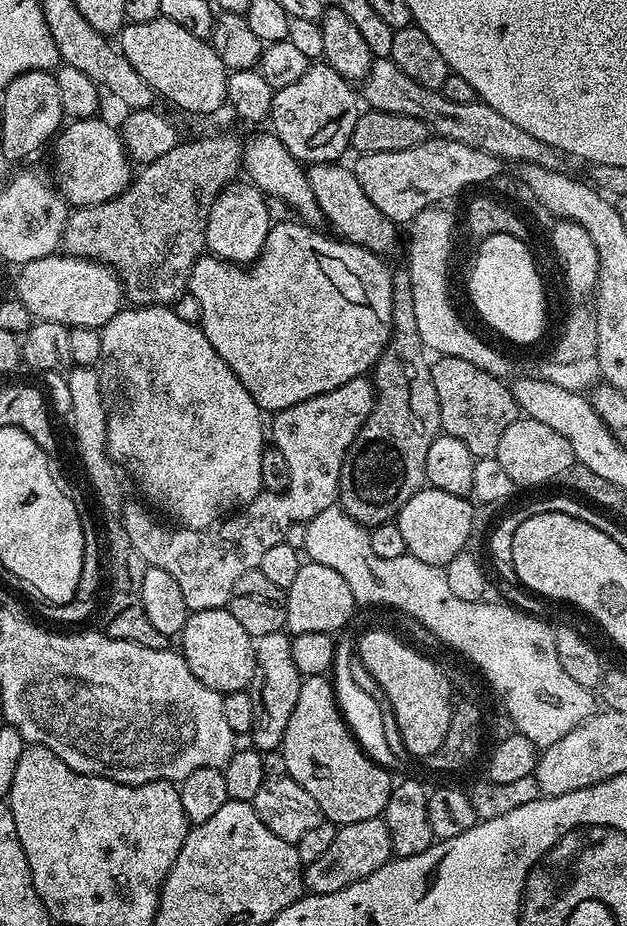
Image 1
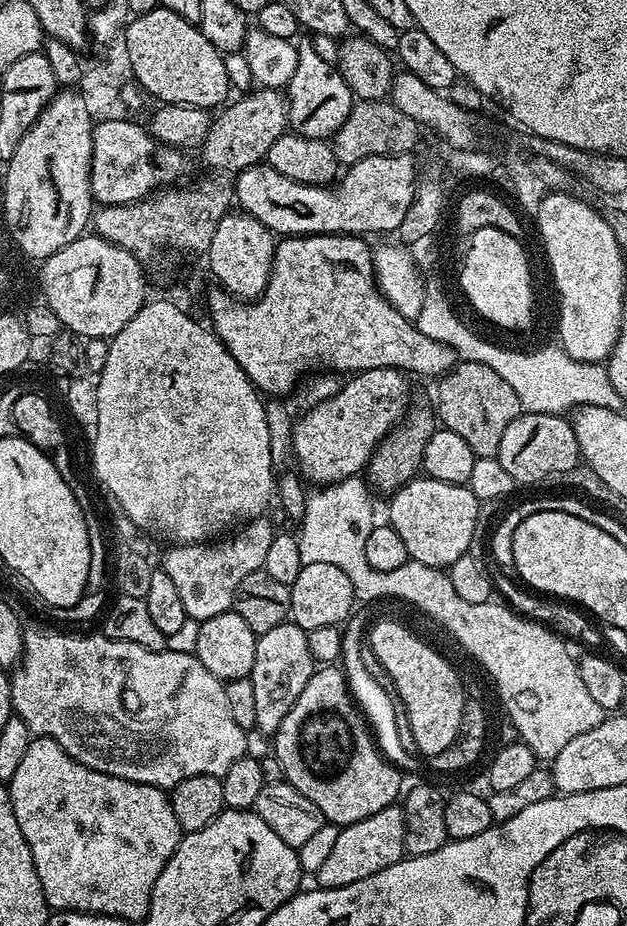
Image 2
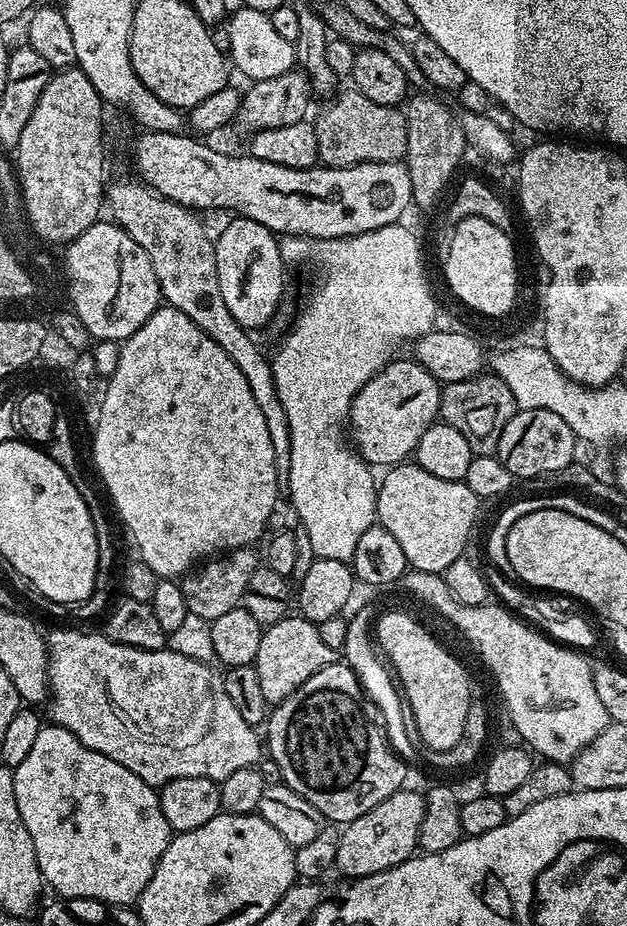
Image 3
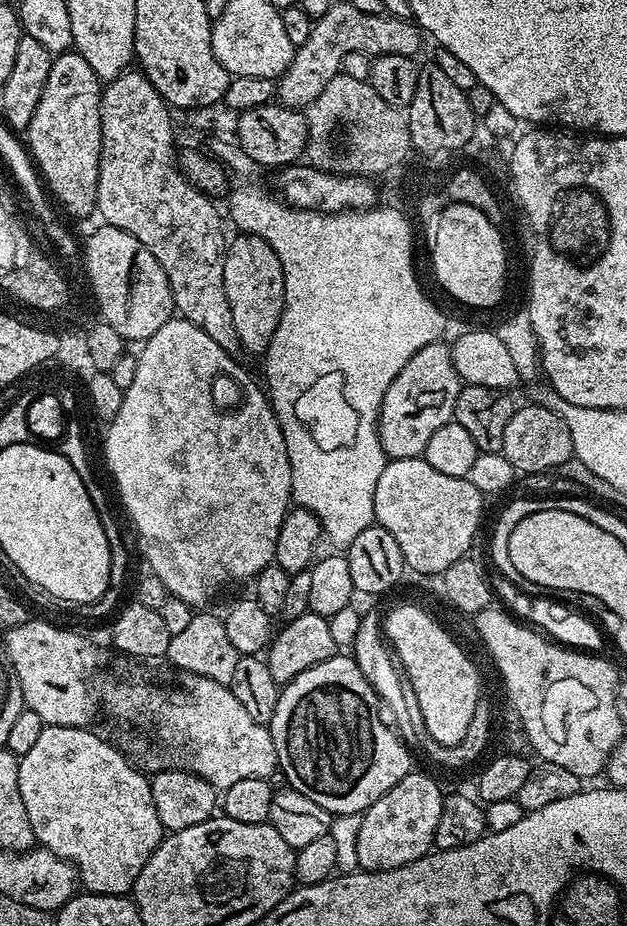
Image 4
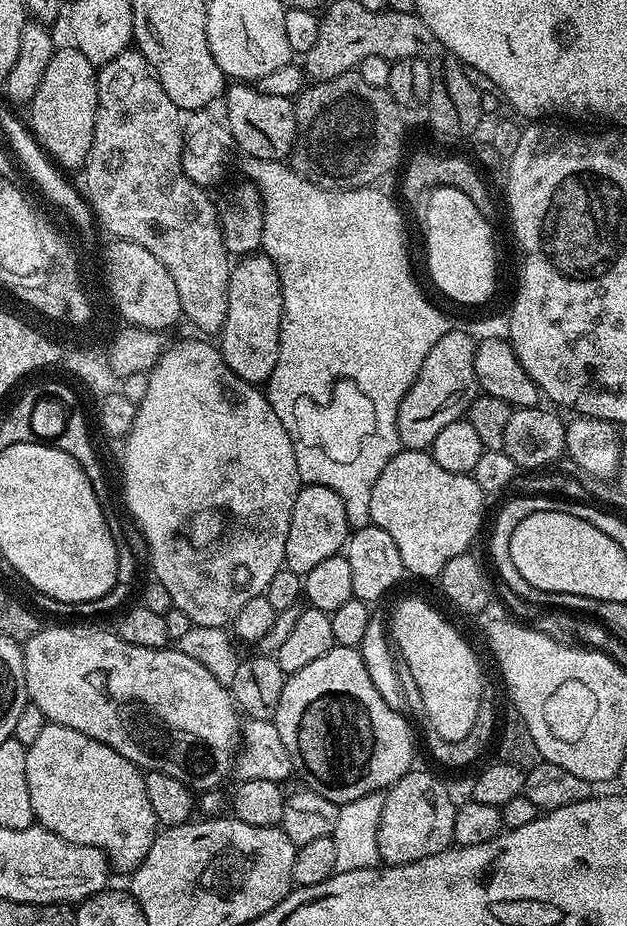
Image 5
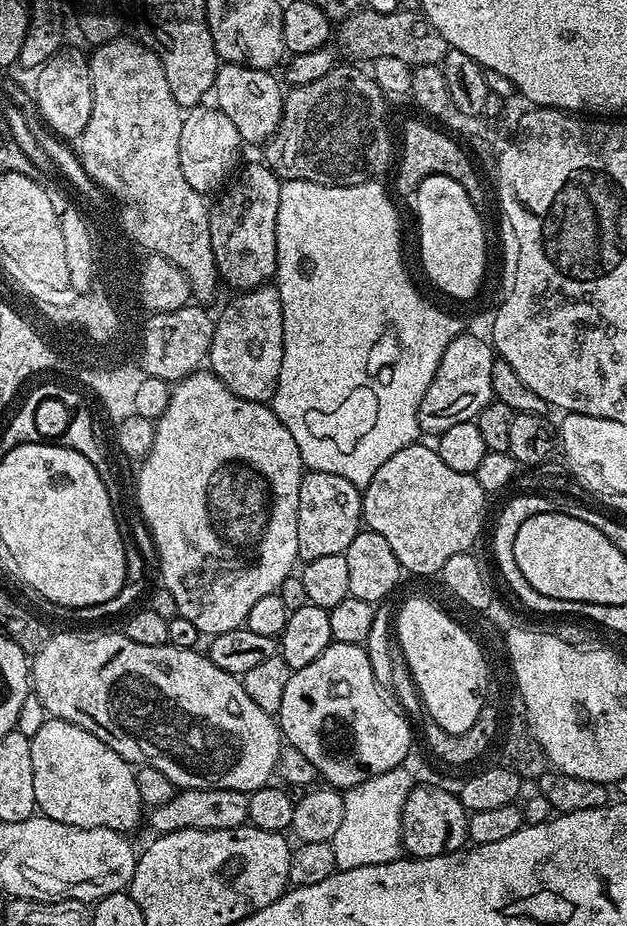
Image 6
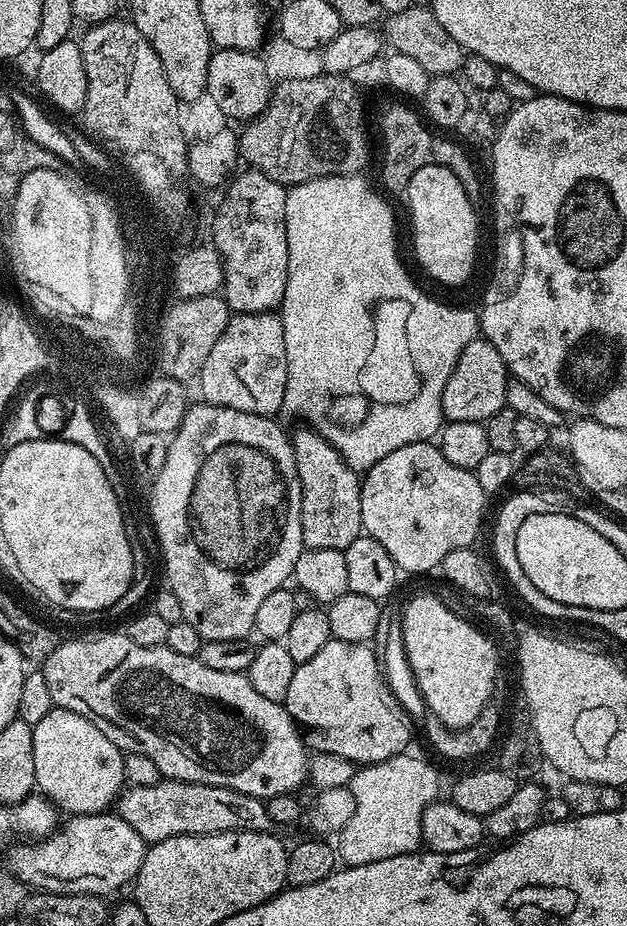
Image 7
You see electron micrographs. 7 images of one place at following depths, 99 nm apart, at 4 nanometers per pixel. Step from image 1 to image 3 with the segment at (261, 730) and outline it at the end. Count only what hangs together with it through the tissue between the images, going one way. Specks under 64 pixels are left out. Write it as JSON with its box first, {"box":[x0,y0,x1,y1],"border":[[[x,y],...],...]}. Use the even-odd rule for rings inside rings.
{"box":[254,614,338,706],"border":[[[289,614],[261,631],[254,667],[262,686],[262,695],[268,705],[275,706],[290,698],[290,694],[294,694],[294,690],[298,690],[306,678],[314,678],[318,670],[337,663],[337,660],[338,653],[322,642],[317,625],[309,622],[305,616]]]}

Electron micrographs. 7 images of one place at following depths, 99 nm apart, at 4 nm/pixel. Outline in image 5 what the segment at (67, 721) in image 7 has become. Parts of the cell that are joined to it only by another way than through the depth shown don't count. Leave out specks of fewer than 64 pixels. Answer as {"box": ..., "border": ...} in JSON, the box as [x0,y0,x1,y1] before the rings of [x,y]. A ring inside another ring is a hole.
{"box":[26,722,158,874],"border":[[[51,722],[45,723],[42,734],[38,734],[37,740],[27,745],[27,749],[26,786],[30,786],[35,823],[58,834],[58,838],[66,838],[66,842],[102,849],[109,865],[121,868],[125,874],[135,870],[158,835],[156,815],[146,795],[144,772],[110,746],[86,734],[78,734],[78,730],[70,730],[70,726]]]}

